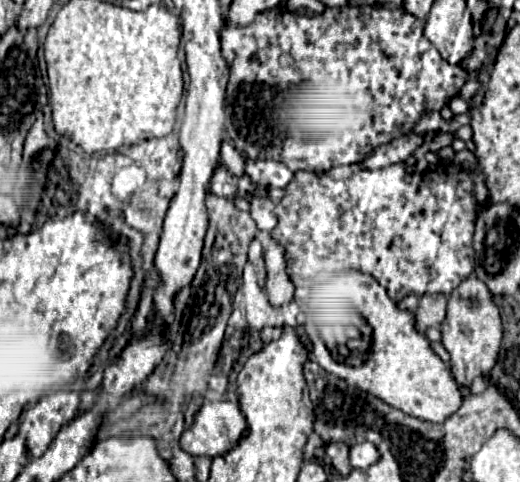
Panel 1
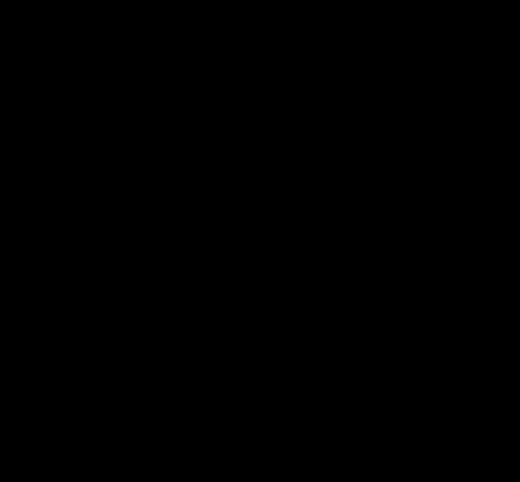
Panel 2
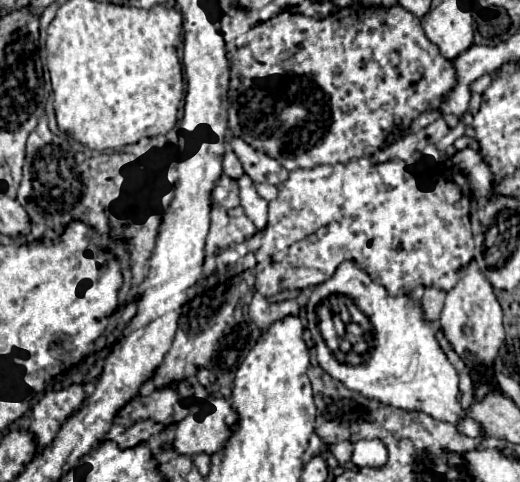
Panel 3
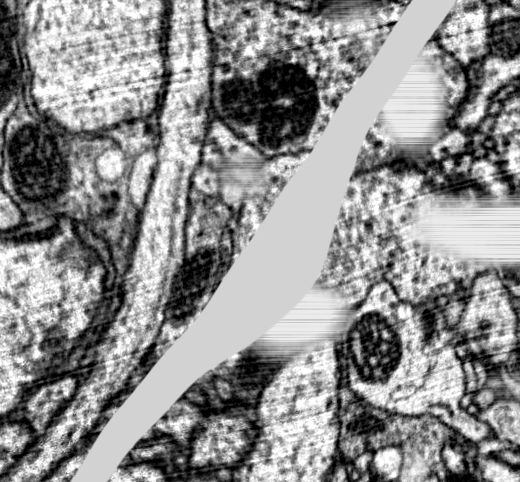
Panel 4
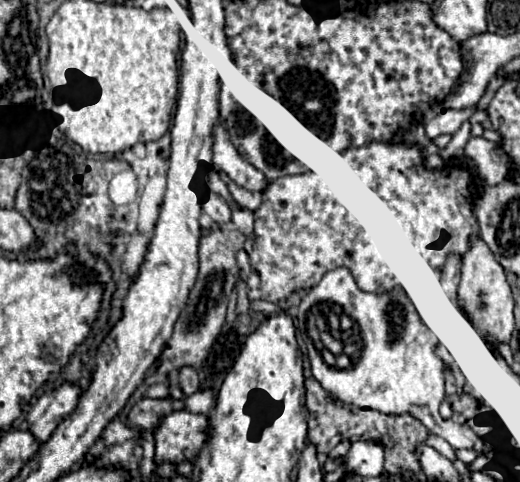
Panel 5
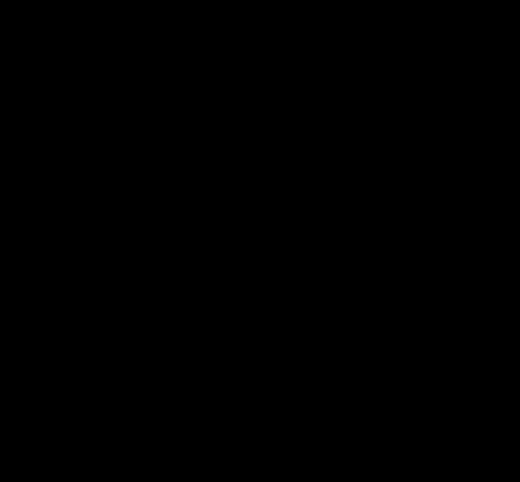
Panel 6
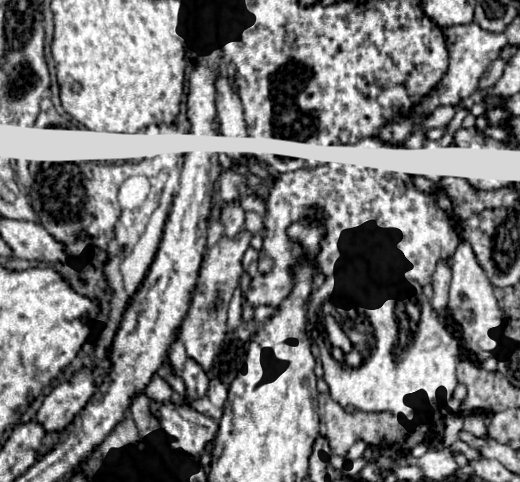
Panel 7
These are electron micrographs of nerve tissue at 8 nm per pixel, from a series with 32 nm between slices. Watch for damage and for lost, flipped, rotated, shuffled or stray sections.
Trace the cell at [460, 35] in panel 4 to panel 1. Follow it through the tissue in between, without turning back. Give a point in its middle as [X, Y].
[448, 26]

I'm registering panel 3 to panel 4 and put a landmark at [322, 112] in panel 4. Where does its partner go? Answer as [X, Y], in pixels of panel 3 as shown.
[337, 122]

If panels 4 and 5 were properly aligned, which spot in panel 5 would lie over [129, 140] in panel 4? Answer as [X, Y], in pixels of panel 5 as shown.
[141, 163]

